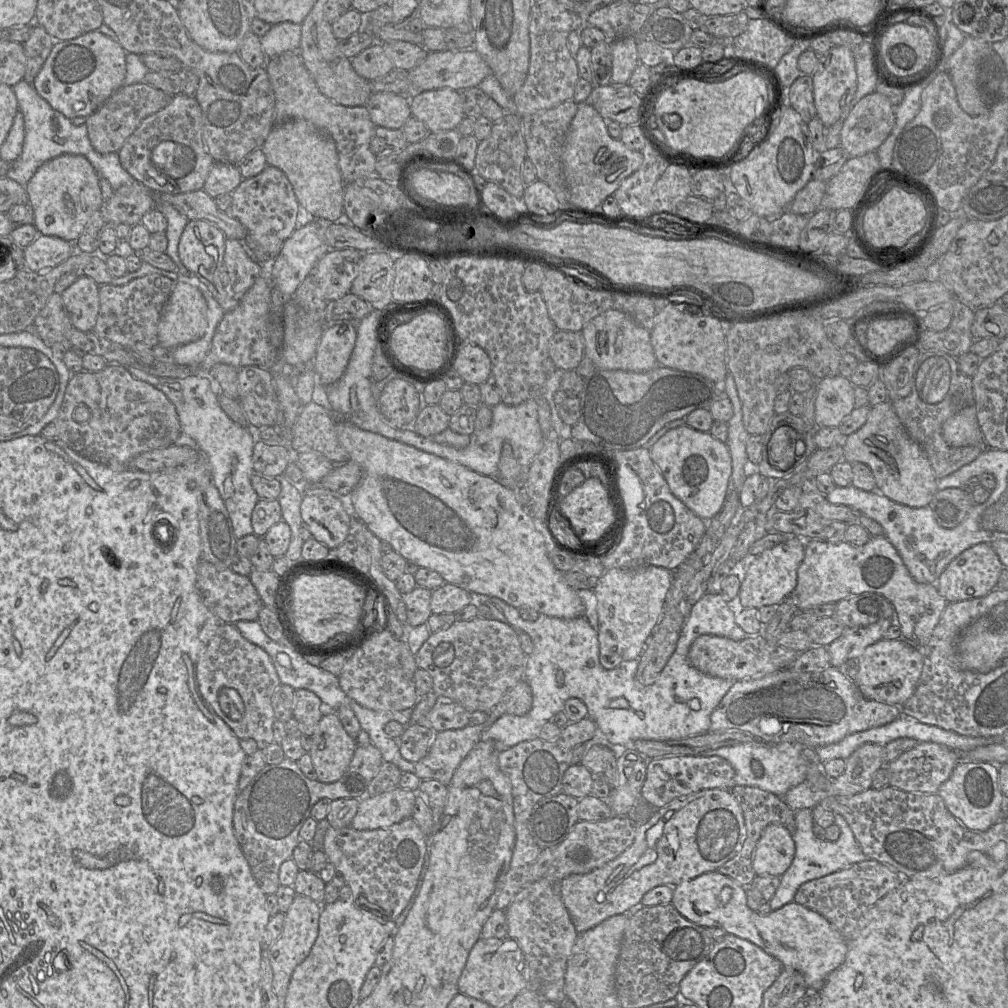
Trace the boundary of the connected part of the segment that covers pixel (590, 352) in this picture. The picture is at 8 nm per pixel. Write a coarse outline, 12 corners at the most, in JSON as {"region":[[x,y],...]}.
{"region":[[621,309],[582,329],[597,370],[658,366],[648,331]]}

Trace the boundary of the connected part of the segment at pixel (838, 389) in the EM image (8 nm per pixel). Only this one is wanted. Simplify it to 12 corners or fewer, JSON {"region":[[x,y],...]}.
{"region":[[818,381],[815,428],[839,427],[855,409],[855,386]]}

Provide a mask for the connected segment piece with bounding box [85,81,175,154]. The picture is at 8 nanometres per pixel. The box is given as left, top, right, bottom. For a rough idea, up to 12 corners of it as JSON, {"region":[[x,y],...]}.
{"region":[[122,86],[86,119],[93,148],[118,153],[170,95]]}

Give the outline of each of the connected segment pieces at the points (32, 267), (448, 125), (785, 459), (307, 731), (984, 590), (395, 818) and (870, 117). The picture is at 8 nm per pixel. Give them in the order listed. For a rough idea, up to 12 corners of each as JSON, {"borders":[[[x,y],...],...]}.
{"borders":[[[38,235],[24,248],[24,267],[49,270],[67,260],[75,244]],[[462,91],[414,93],[412,117],[430,132],[456,129]],[[781,426],[768,443],[769,462],[788,470],[796,461],[798,434]],[[294,692],[293,717],[300,735],[312,736],[322,718],[320,698]],[[992,545],[954,558],[936,587],[948,603],[987,595],[1003,565]],[[398,786],[360,799],[351,827],[386,828],[412,817],[416,793]],[[874,91],[840,132],[849,157],[876,151],[895,124],[894,106]]]}

